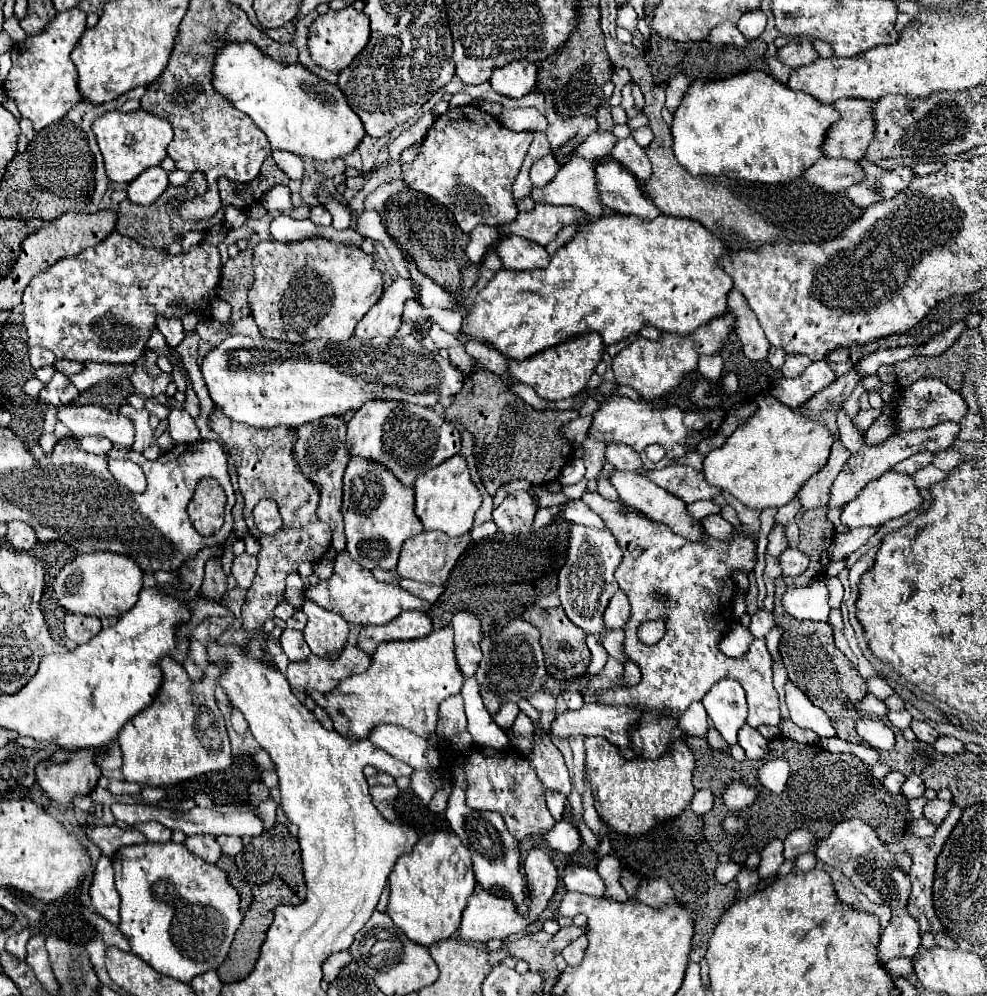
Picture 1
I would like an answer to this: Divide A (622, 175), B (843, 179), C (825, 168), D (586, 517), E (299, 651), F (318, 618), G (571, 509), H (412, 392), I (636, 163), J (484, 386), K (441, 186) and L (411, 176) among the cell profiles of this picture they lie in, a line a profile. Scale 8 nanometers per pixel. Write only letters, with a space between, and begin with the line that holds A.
A
B C
D G
E
F
H
I
J
K L

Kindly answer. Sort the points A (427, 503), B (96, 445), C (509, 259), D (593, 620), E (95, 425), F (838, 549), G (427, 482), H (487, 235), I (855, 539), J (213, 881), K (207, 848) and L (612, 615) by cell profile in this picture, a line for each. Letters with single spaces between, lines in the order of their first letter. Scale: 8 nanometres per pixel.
A G
B
C
D
E
F I
H
J
K
L

